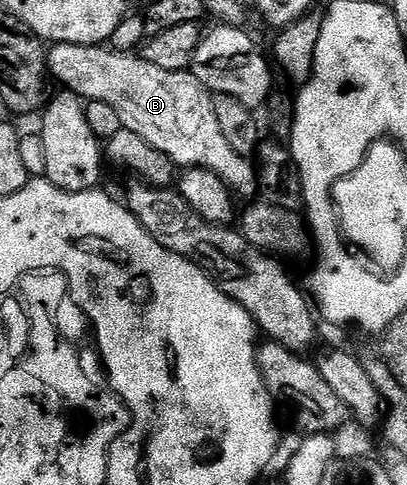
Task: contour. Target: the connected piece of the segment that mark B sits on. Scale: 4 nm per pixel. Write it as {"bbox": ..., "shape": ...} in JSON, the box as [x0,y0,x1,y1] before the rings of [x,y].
{"bbox":[47,43,257,196],"shape":[[[57,43],[47,52],[47,69],[52,80],[55,79],[66,90],[78,95],[84,101],[105,101],[105,105],[113,105],[117,109],[117,117],[121,117],[124,131],[137,133],[137,137],[145,137],[153,149],[161,149],[165,157],[172,159],[180,168],[204,167],[209,169],[230,187],[236,196],[255,195],[257,191],[257,167],[250,158],[239,156],[233,151],[220,126],[212,105],[212,92],[206,90],[190,70],[170,71],[160,69],[158,65],[149,65],[142,57],[126,51],[112,51],[110,46],[100,45],[86,47],[76,43]]]}

